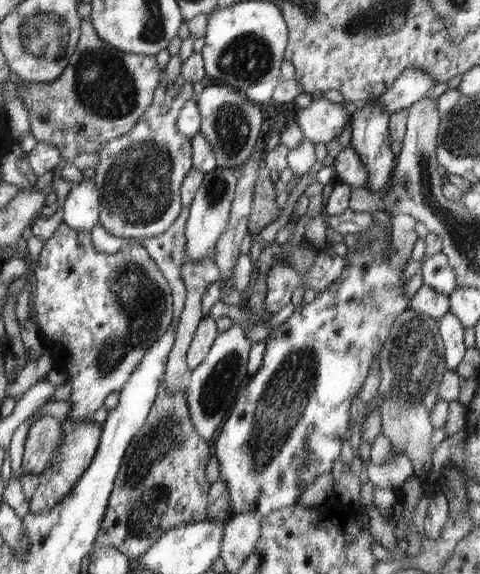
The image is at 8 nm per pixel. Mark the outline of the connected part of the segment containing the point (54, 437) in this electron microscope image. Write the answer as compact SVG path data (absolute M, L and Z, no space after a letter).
M51 414L32 423L24 444L22 473L40 475L45 470L61 442L61 423L61 420Z

